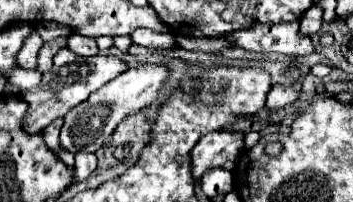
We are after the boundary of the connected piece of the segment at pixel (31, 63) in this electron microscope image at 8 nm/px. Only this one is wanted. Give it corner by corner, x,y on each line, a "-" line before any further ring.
34,31
34,33
24,41
22,49
18,51
16,61
18,61
20,65
24,65
26,69
36,69
36,57
38,57
38,51
40,51
42,43
44,43
44,41
42,41
40,35

